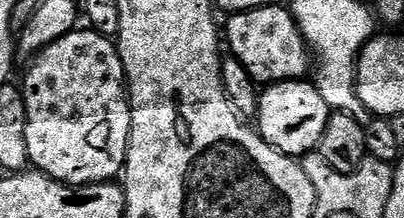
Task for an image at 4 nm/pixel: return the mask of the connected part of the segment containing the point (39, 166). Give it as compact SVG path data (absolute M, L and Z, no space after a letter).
M76 28L34 55L32 62L35 63L21 81L27 113L25 144L29 144L30 165L38 173L48 174L67 186L92 186L118 179L127 165L131 103L116 43L90 28Z

